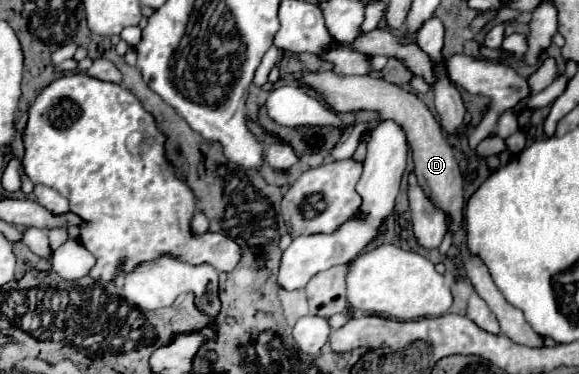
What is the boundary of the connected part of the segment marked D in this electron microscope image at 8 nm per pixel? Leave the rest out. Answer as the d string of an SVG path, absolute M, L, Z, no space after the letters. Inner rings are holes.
M324 71L320 75L316 73L304 73L304 83L314 87L316 91L322 93L322 99L330 103L338 113L348 113L348 111L374 111L380 115L380 119L392 119L398 123L408 139L408 145L412 149L414 165L416 165L416 177L422 185L422 189L432 197L436 207L440 207L444 213L452 217L452 235L454 243L462 243L464 247L464 231L460 229L460 219L462 219L462 207L464 207L464 197L462 197L462 173L458 169L458 155L454 147L446 141L440 123L436 117L430 113L430 109L420 101L414 93L388 83L380 77L370 77L370 75L352 75L352 77L340 77L332 71Z

